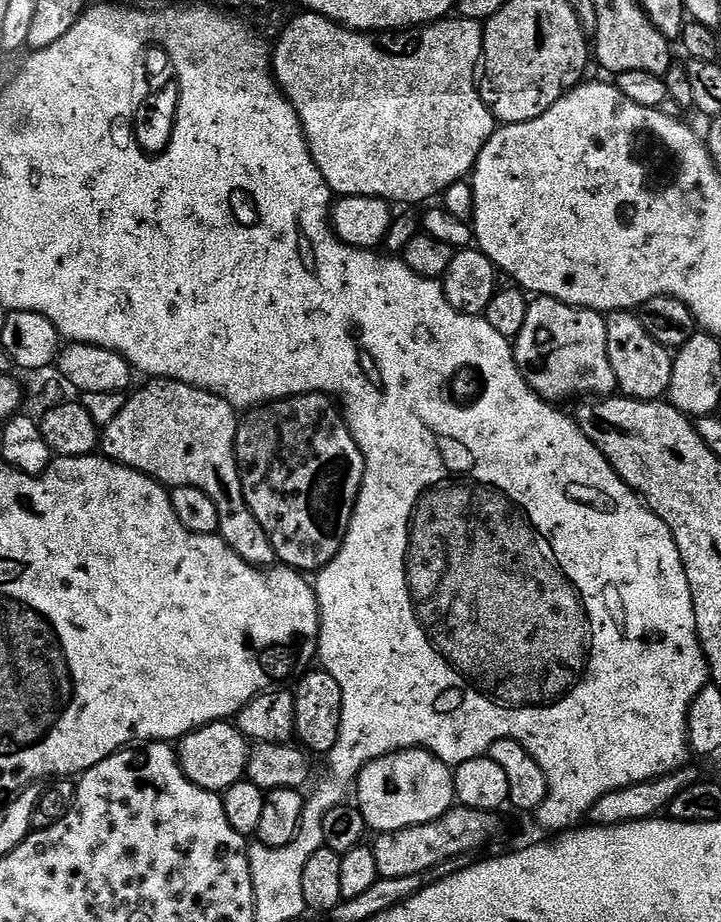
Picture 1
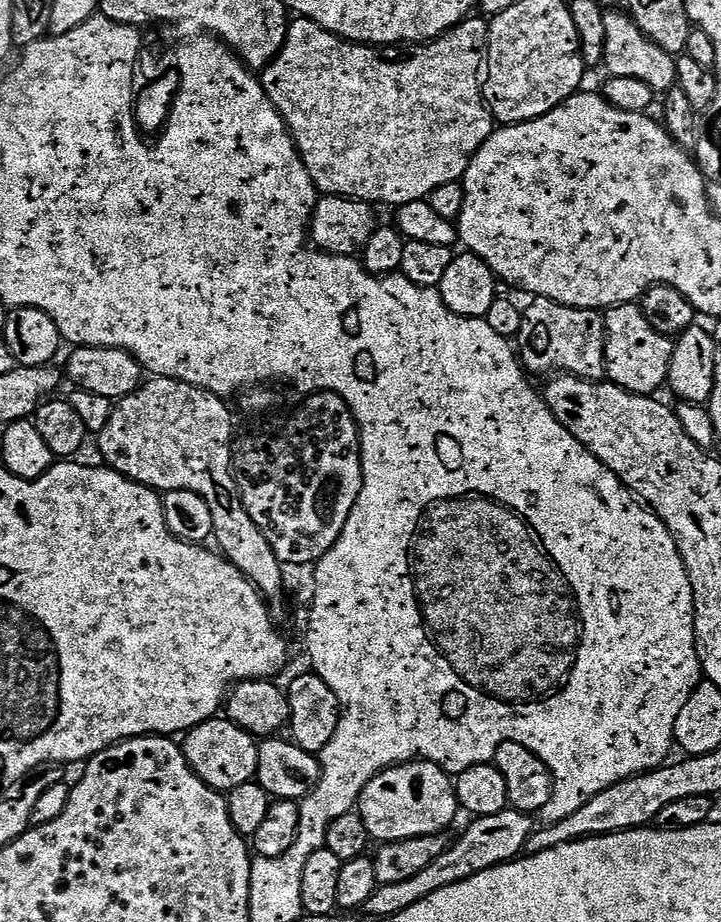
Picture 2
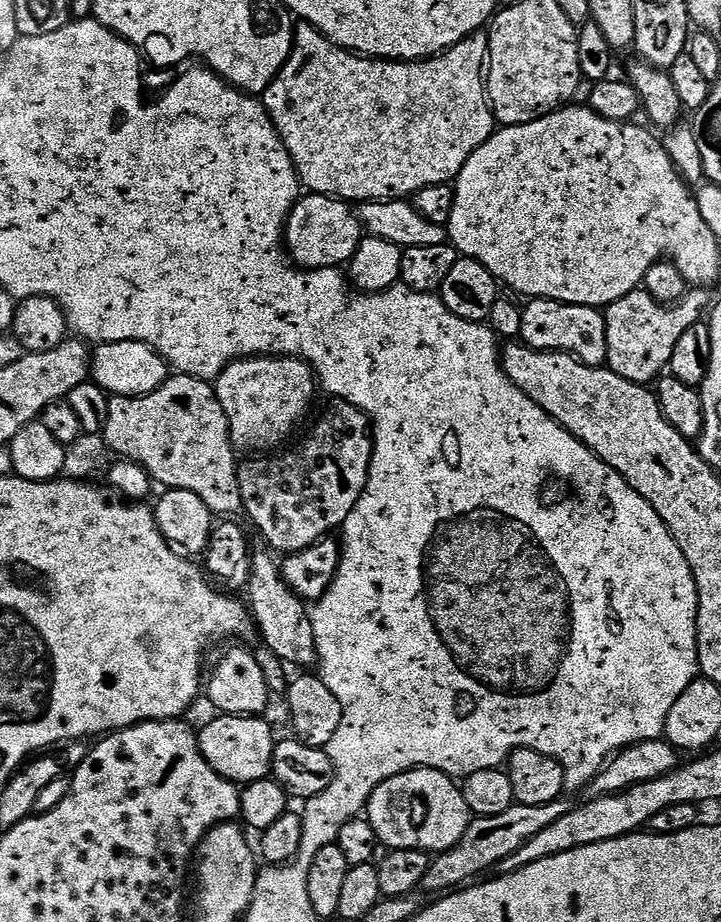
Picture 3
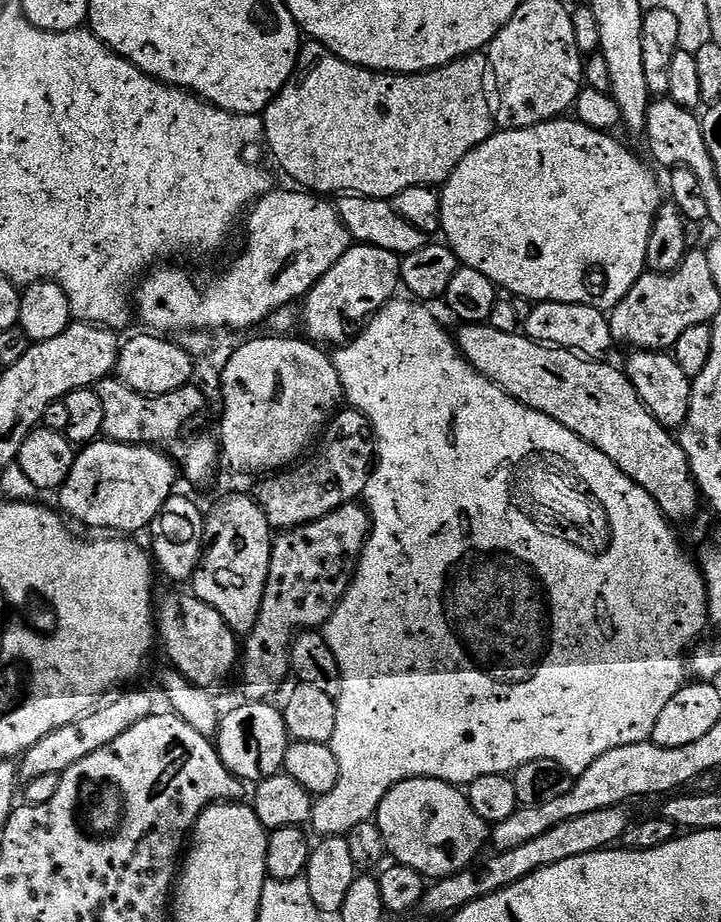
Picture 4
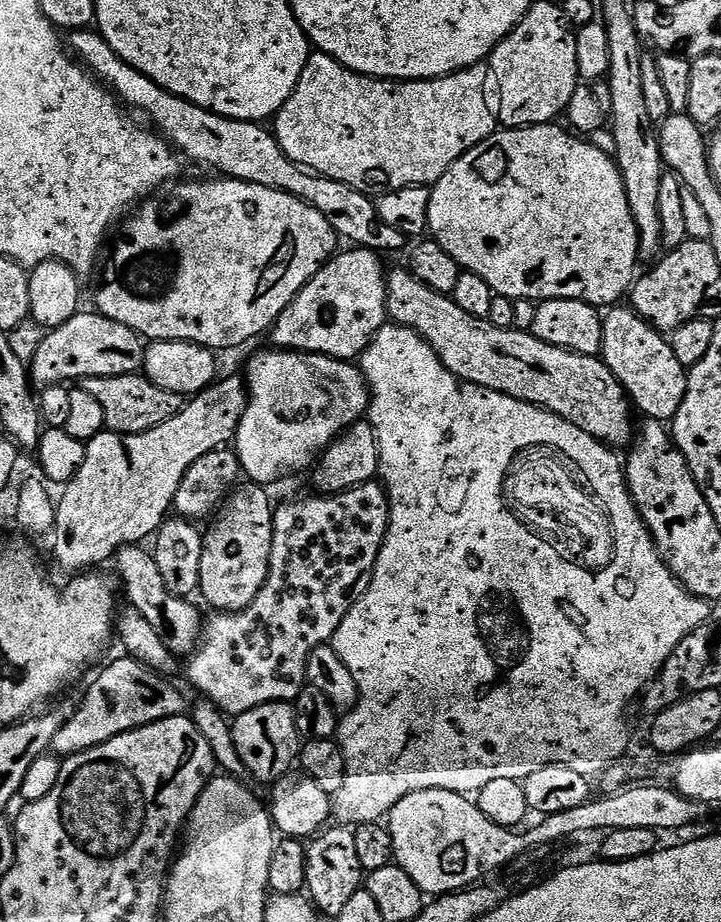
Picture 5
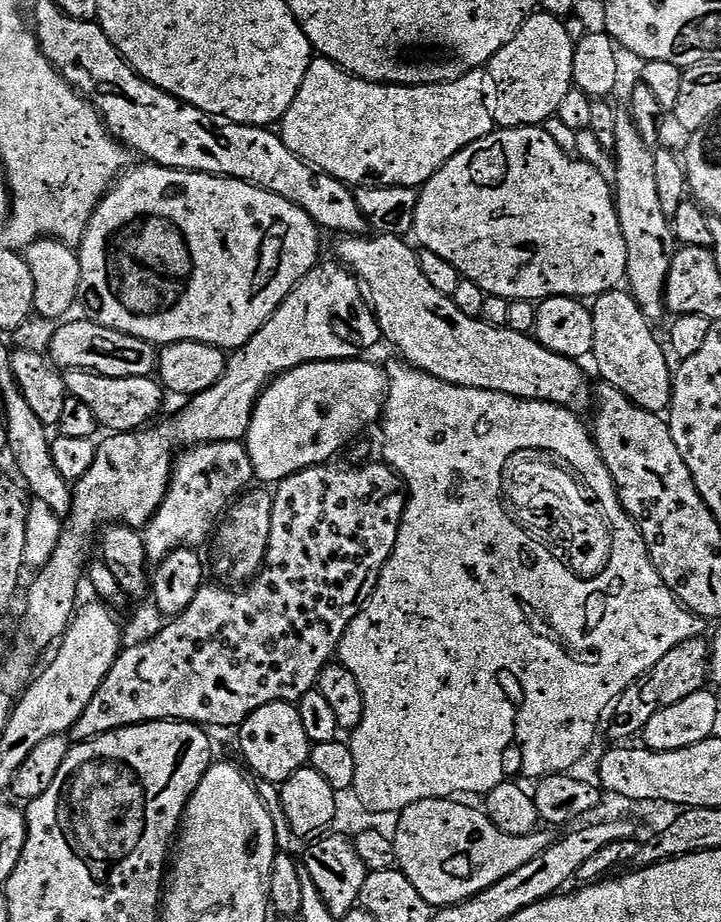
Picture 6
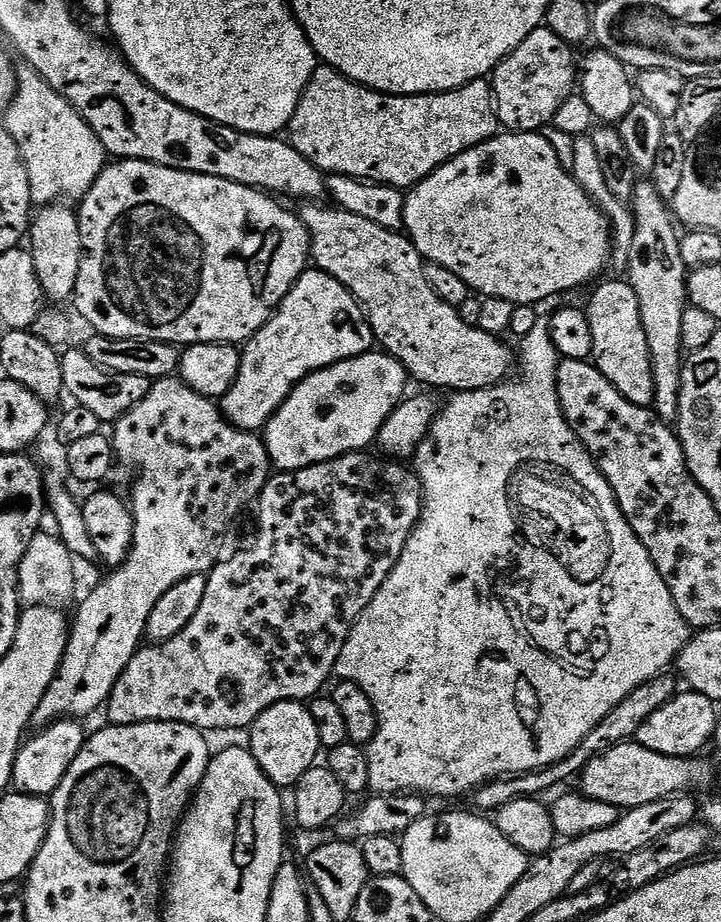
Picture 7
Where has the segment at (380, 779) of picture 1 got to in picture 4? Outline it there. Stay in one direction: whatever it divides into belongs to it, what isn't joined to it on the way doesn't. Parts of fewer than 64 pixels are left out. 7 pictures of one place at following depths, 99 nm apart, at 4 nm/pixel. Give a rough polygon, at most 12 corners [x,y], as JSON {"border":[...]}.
{"border":[[403,780],[374,823],[391,859],[456,876],[490,825],[457,785]]}

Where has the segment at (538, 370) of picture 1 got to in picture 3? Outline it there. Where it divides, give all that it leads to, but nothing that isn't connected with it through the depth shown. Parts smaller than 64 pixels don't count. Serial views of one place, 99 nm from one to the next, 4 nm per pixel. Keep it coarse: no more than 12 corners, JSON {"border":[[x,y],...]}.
{"border":[[532,298],[520,336],[542,352],[605,363],[597,309]]}

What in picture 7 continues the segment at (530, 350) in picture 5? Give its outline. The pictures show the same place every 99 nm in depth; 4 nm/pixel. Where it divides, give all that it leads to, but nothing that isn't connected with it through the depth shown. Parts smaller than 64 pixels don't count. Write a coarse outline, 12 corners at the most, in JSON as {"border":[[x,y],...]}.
{"border":[[308,202],[315,267],[409,377],[458,393],[513,375],[407,235]]}

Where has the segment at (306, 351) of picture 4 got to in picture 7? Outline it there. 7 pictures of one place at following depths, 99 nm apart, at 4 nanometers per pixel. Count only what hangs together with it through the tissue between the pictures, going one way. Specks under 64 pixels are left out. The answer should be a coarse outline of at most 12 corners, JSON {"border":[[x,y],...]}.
{"border":[[373,350],[312,373],[262,439],[280,472],[367,449],[405,399]]}

